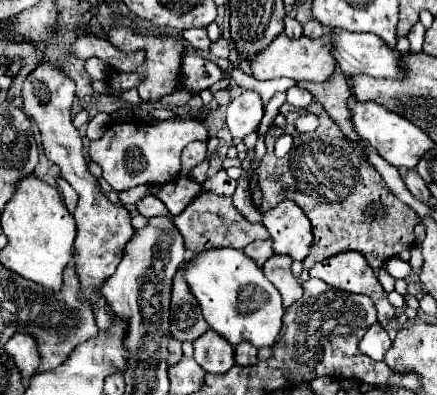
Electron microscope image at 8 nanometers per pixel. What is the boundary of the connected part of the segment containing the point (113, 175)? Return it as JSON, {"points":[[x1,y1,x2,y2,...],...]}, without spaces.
{"points":[[199,118,195,120,165,120,159,124,135,124,133,134,115,134,115,124,109,124,99,140,89,142,89,158,103,168,103,178,115,192,129,190,139,184,167,184,181,172,181,152,193,140,207,140,209,134]]}

